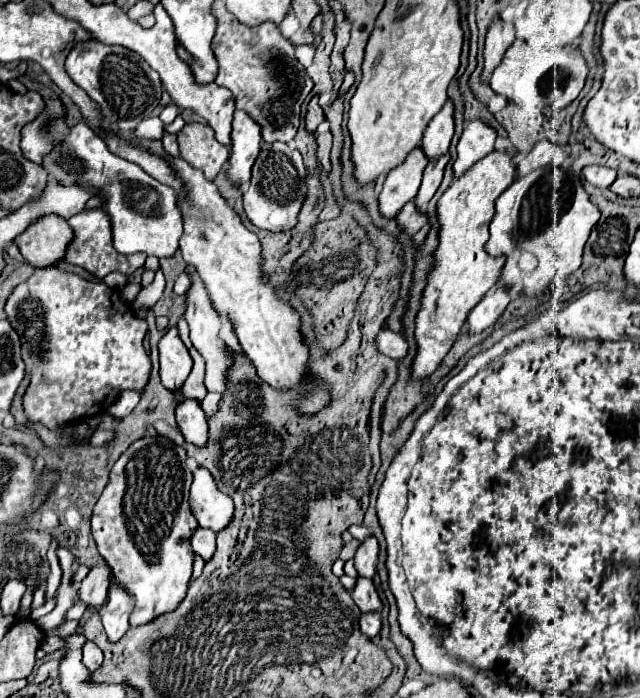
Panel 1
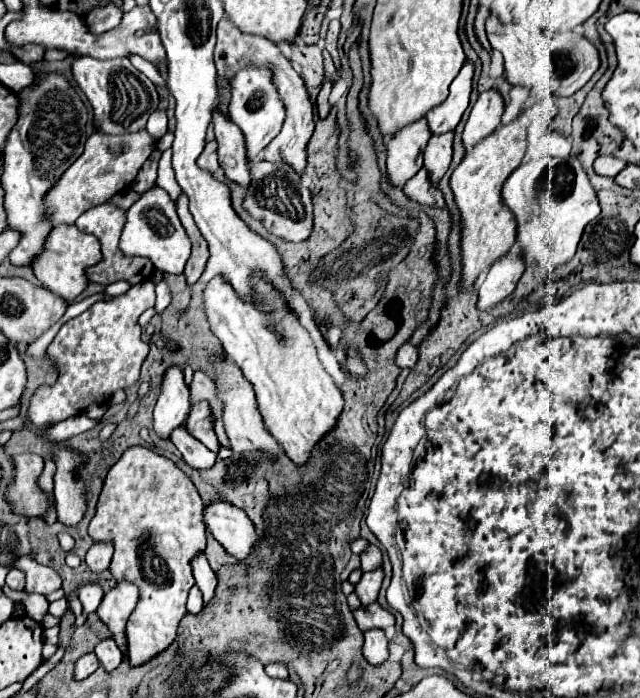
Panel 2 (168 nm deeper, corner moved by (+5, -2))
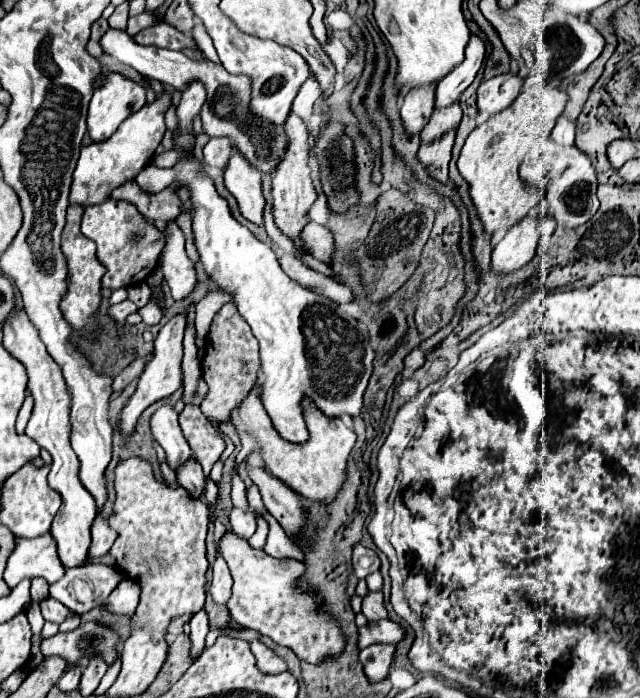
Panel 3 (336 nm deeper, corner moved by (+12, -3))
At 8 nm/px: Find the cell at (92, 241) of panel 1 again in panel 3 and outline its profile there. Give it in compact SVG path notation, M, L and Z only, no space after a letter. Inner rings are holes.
M106 200L104 204L88 206L82 214L82 234L92 238L98 244L98 260L106 266L106 274L102 278L102 288L126 288L146 282L152 270L158 266L158 254L164 246L162 236L154 226L150 226L144 216L124 200ZM132 234L140 234L140 240L130 242Z

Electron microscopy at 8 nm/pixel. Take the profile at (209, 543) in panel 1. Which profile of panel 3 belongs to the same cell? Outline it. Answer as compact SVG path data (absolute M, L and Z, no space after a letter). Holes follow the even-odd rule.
M198 610L196 614L192 614L190 620L190 640L192 640L192 656L200 656L200 652L204 650L204 638L210 630L210 622L208 622L208 614L206 610Z

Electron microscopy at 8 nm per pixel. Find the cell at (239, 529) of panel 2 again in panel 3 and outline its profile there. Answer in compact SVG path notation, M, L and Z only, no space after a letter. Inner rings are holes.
M232 530L222 536L220 554L234 578L228 610L240 626L270 636L276 644L288 646L300 660L312 664L336 656L344 648L344 636L336 620L318 614L318 596L306 582L300 582L300 576L304 574L302 562L294 558L274 558L266 554L264 548L256 550L246 538L236 536Z

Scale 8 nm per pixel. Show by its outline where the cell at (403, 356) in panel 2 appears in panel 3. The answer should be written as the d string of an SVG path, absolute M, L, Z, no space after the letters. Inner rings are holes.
M414 348L406 358L404 358L404 368L406 370L418 370L424 364L424 352L420 348Z

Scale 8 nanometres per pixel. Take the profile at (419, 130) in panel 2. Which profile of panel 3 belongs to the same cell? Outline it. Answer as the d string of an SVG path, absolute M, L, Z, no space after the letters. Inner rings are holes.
M430 84L430 88L420 88L420 92L410 92L404 96L404 102L400 106L400 118L404 126L406 138L412 138L422 132L424 124L428 124L434 108L432 108L432 92L436 84Z

